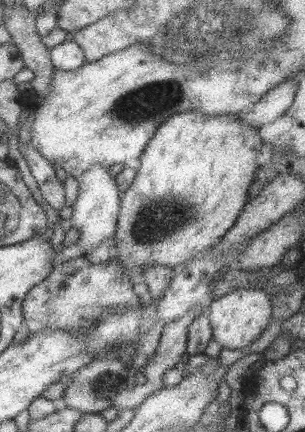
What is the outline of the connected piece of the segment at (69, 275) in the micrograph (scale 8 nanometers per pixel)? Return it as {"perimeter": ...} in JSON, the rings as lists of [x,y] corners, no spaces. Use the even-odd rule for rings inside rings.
{"perimeter":[[[85,256],[55,263],[47,279],[32,287],[24,299],[24,323],[31,334],[44,329],[60,329],[67,333],[88,331],[98,321],[106,321],[112,315],[124,315],[126,311],[138,309],[142,305],[144,298],[133,290],[135,282],[115,256],[97,264],[90,263]]]}

